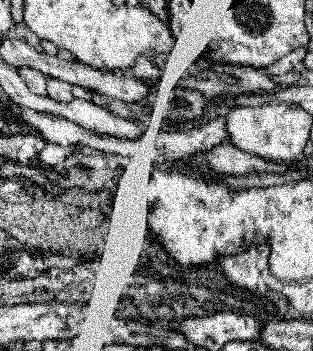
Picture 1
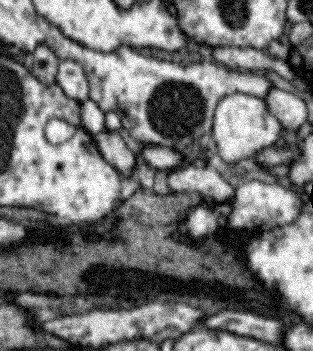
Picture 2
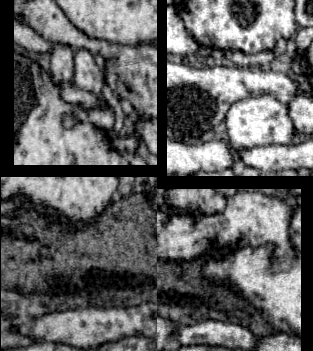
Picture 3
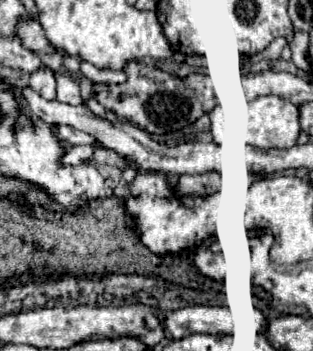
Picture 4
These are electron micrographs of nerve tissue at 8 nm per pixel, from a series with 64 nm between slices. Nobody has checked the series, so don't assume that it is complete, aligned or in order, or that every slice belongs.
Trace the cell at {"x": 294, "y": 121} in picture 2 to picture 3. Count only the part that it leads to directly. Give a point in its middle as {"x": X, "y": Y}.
{"x": 307, "y": 116}

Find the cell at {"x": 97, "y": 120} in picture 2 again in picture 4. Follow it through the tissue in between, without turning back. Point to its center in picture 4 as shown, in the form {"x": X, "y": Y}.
{"x": 67, "y": 138}

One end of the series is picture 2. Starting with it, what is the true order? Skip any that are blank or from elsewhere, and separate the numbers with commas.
2, 3, 4, 1

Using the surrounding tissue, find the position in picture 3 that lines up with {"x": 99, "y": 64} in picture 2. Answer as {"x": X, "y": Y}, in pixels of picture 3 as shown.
{"x": 112, "y": 53}

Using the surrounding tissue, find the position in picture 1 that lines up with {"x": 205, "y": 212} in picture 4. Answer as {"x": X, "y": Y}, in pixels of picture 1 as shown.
{"x": 233, "y": 218}

